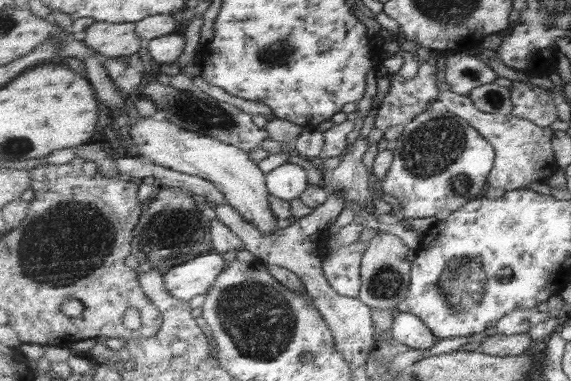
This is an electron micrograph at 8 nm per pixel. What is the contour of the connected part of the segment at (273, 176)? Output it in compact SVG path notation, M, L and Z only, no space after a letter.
M284 163L266 174L269 194L278 199L294 200L308 188L308 171L292 163Z

